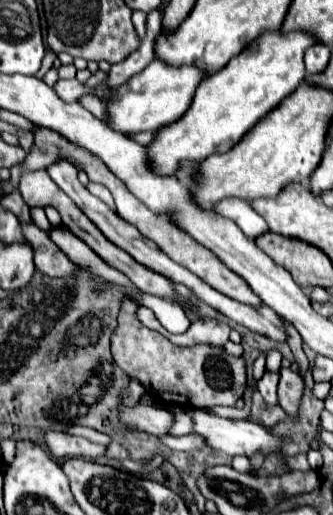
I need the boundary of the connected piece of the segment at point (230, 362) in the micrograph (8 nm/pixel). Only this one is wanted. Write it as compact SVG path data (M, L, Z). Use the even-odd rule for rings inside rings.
M130 299L122 301L118 313L118 327L112 333L110 345L116 365L130 379L140 381L140 385L148 393L152 393L152 397L166 401L170 405L200 407L200 409L212 405L234 407L234 403L244 393L248 377L242 357L224 355L222 347L212 347L212 345L194 345L194 347L172 345L164 335L144 327L136 319L136 303ZM224 371L228 371L230 375L230 381L226 381L226 385L224 385Z

